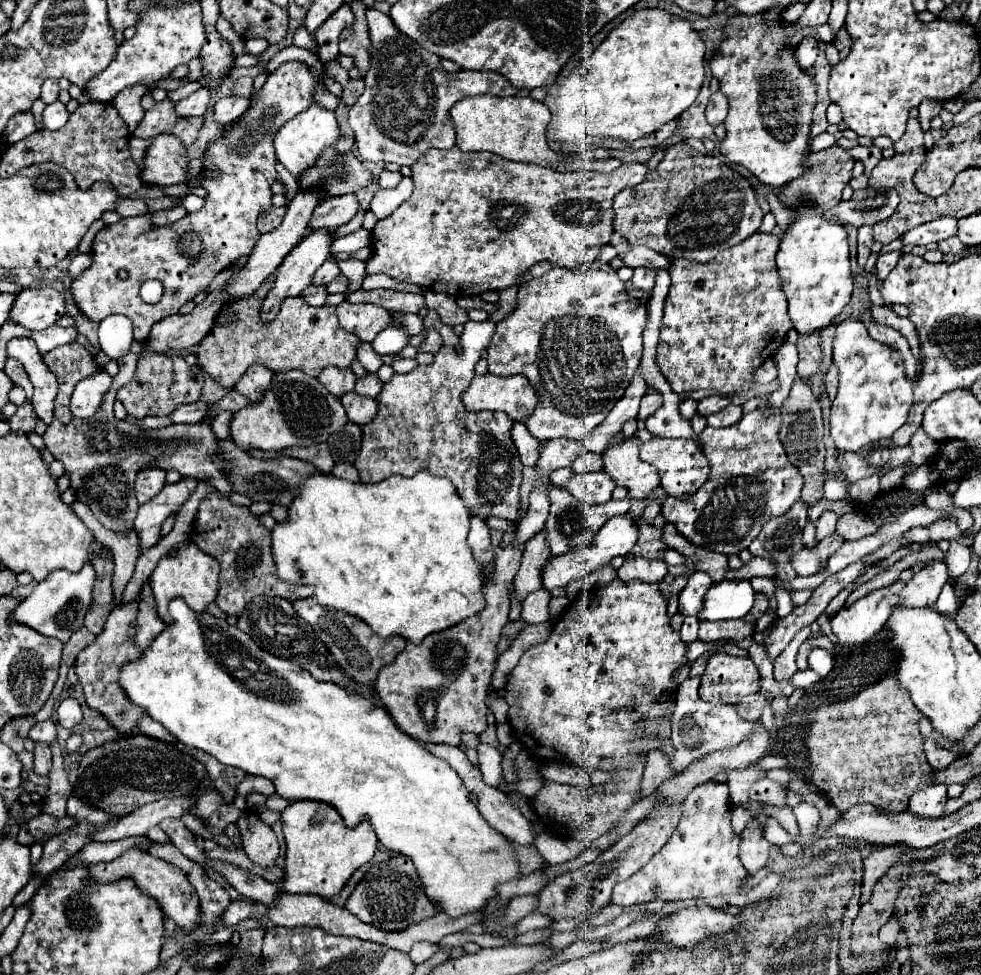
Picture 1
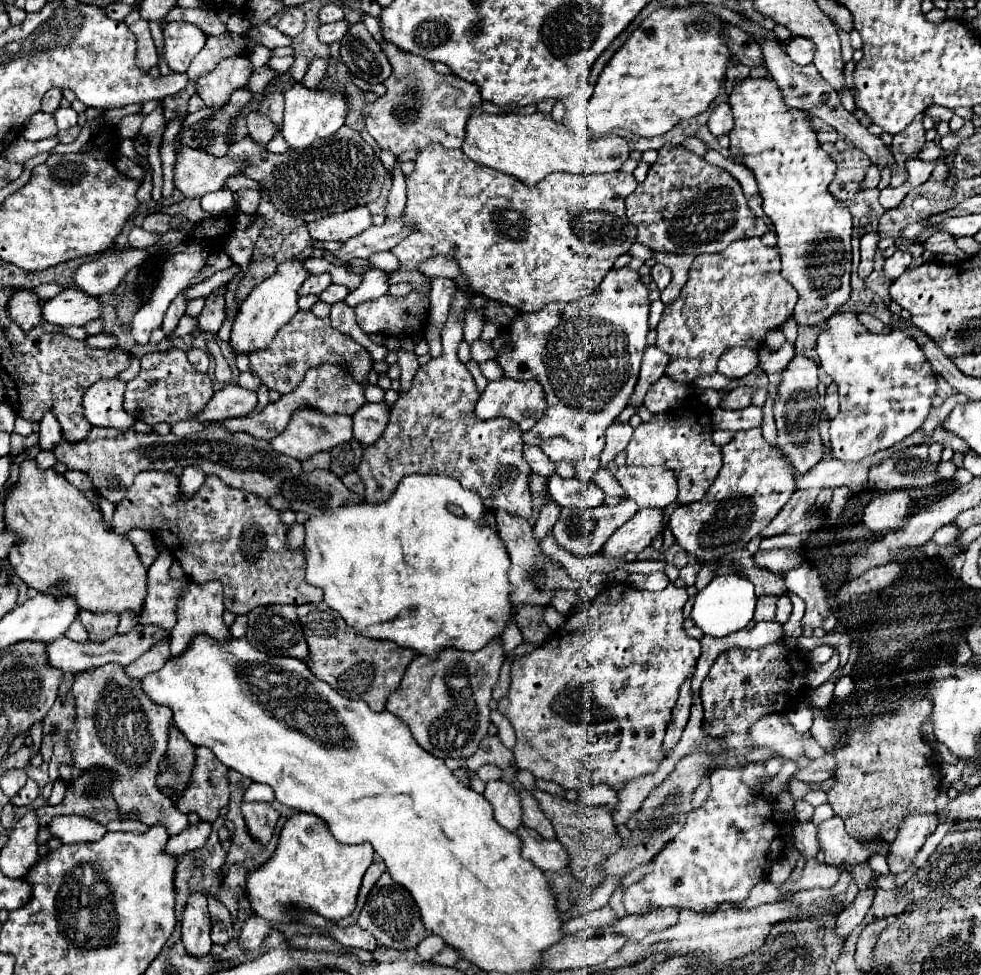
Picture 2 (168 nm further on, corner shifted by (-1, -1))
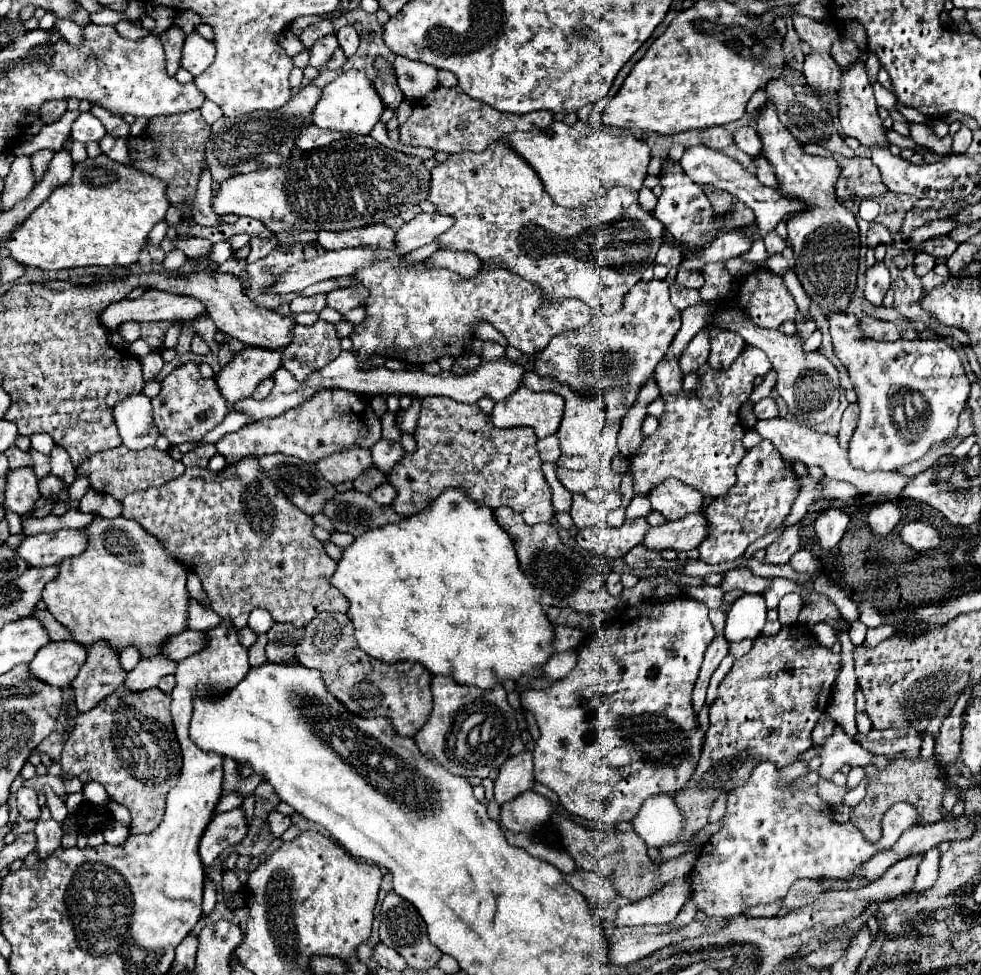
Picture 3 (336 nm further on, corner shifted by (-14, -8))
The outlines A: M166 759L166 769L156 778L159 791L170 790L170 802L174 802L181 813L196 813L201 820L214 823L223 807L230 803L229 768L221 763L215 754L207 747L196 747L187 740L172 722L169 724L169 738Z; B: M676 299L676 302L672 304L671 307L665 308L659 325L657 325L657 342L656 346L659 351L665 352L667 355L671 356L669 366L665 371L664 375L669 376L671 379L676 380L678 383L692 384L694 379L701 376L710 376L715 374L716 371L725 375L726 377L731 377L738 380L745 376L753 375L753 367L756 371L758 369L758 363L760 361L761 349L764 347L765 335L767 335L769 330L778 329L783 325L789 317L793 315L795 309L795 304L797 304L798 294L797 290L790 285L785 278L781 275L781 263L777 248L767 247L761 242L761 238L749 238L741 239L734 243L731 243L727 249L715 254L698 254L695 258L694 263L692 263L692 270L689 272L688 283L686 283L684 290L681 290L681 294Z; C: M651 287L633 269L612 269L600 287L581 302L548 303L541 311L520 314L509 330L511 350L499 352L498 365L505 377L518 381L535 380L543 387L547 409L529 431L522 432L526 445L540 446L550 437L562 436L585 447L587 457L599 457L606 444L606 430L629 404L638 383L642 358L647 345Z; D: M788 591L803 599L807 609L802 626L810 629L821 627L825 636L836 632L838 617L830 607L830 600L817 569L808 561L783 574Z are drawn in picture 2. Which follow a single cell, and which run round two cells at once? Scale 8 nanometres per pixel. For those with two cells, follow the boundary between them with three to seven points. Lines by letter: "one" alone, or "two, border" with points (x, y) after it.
A: two, border (196, 747), (190, 783), (174, 802)
B: two, border (759, 351), (749, 346), (732, 346), (716, 362), (717, 370)
C: one
D: one

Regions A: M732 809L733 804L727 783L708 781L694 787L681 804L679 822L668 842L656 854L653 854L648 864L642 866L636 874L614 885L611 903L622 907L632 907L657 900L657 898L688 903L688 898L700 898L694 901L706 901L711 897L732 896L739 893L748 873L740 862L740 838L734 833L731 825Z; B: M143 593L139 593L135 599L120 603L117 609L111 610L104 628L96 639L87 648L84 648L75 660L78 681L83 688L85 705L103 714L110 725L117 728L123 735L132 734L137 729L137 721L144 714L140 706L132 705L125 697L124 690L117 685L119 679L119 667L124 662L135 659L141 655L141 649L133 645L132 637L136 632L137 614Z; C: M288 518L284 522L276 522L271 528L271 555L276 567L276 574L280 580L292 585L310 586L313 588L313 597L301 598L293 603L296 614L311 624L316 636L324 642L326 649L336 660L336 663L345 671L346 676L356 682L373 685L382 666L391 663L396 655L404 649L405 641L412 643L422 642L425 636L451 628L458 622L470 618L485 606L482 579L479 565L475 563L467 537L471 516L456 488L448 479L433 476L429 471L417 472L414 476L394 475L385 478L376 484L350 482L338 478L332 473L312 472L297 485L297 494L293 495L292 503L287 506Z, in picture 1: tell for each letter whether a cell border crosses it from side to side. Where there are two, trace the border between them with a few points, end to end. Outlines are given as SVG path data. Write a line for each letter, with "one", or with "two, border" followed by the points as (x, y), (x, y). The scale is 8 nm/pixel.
A: one
B: one
C: two, border (313, 596), (324, 607), (341, 609), (356, 615), (383, 637), (398, 634), (405, 640)

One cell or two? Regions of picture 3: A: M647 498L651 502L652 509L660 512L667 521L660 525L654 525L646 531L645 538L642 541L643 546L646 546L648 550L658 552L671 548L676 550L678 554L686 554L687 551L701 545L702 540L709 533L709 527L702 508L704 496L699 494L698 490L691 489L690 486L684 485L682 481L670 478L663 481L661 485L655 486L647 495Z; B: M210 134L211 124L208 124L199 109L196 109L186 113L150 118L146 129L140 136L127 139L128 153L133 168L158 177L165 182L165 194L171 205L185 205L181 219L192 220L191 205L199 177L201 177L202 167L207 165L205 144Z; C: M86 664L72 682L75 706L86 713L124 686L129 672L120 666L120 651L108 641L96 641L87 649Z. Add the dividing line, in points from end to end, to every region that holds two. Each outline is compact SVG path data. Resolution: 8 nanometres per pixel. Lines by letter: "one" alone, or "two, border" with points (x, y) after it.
A: two, border (702, 511), (698, 510), (683, 517), (667, 520)
B: one
C: one

